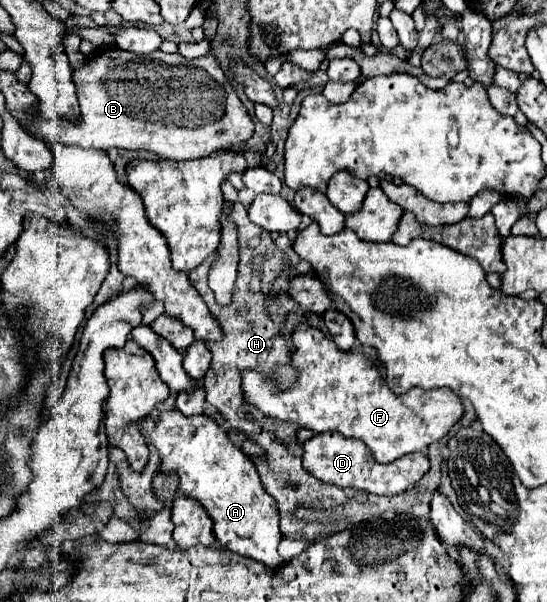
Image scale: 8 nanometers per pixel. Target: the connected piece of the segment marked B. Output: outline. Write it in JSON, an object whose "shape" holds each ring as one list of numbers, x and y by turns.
{"shape":[[161,49,131,61,121,61,121,57,121,51,107,51,105,57,95,51,85,65,73,71,81,105,79,119,43,119,35,103,27,113,25,129,47,143,59,141,105,151,111,147,145,149,173,161,201,159,219,149,245,143,253,135,253,121,215,57,185,59,179,53,163,53]]}

